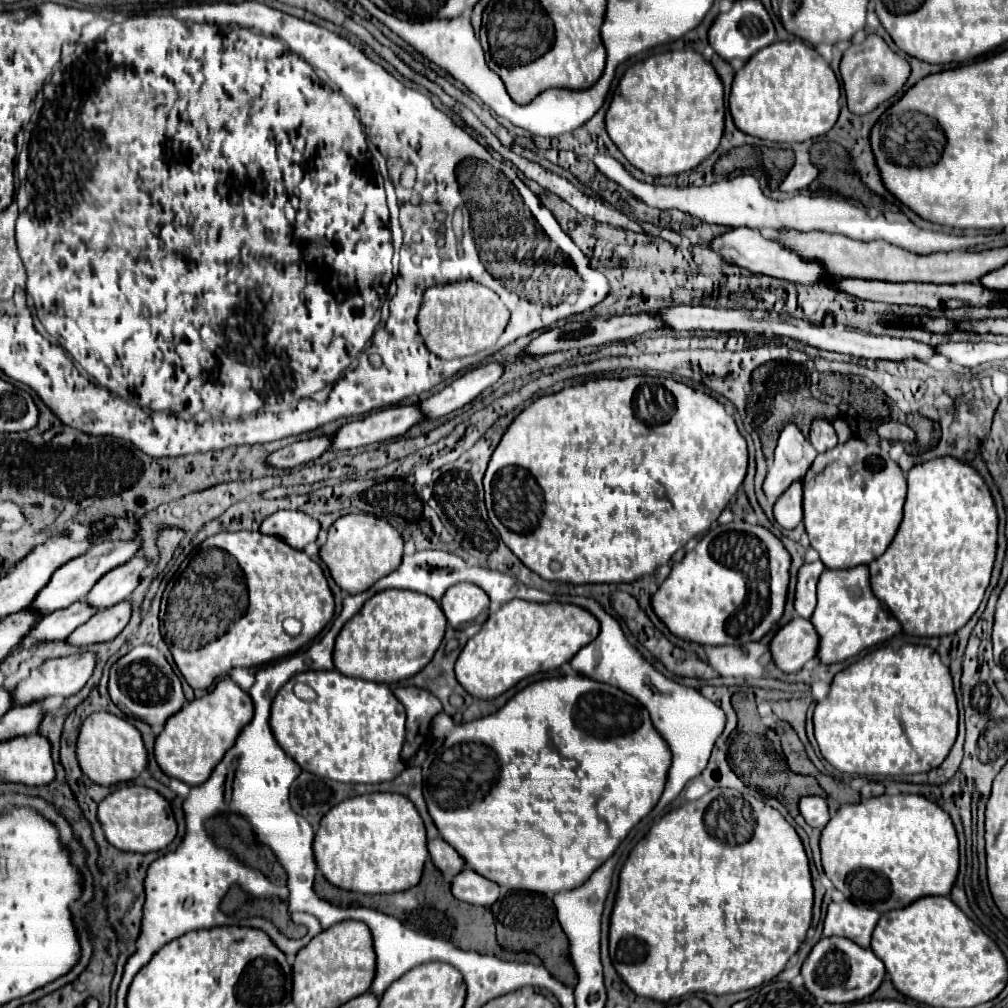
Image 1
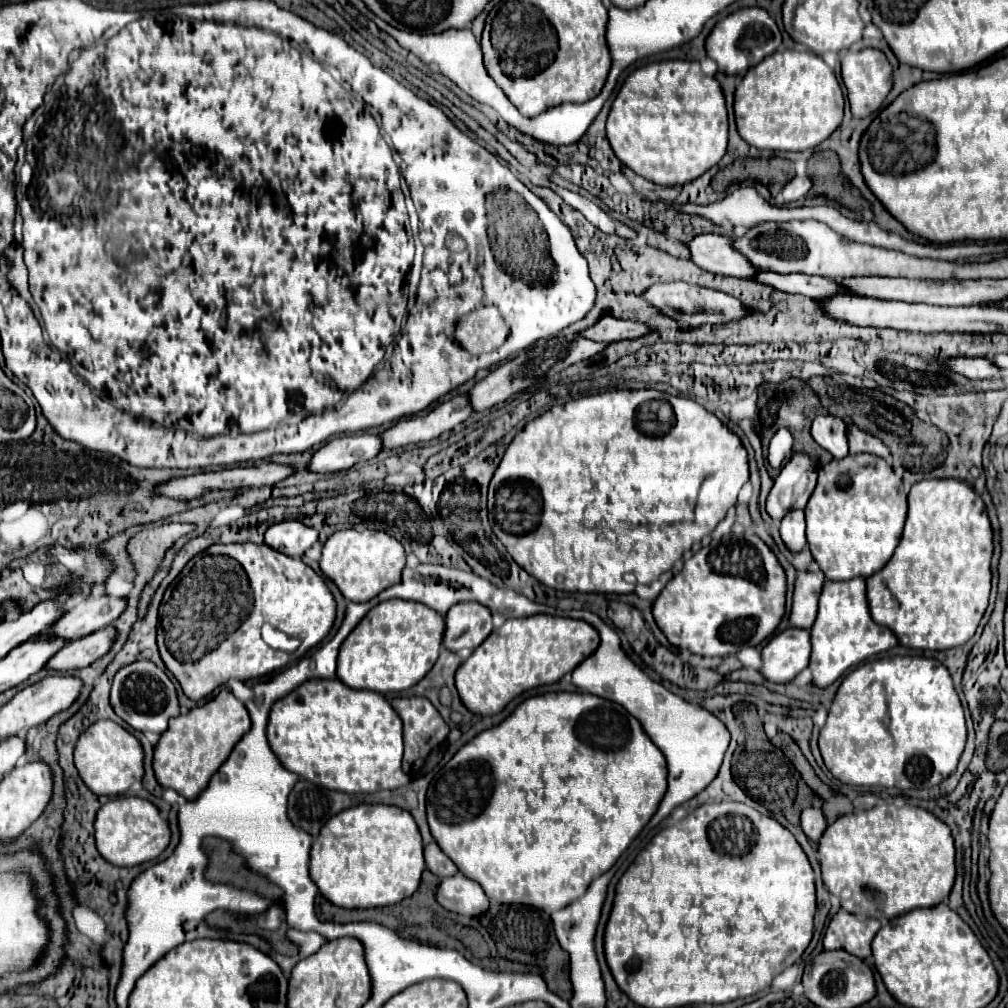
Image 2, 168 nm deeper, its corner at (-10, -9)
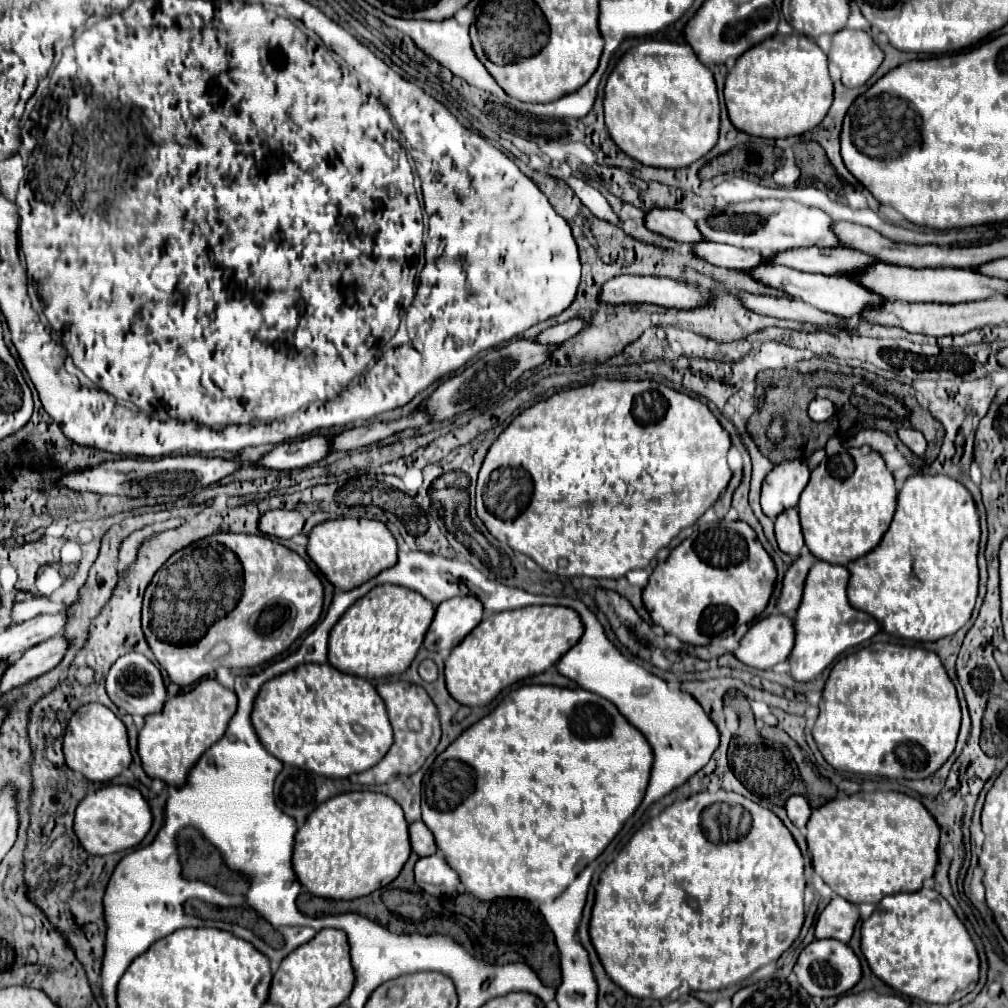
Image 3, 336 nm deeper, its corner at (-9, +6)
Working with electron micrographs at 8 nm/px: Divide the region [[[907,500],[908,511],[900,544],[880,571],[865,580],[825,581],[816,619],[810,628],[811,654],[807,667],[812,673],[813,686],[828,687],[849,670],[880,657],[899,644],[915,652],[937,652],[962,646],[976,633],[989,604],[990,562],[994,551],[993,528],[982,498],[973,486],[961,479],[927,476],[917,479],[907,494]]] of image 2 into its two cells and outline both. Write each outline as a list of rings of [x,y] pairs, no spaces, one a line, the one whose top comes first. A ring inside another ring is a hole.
[[[918,478],[916,484],[912,486],[910,492],[907,494],[908,511],[905,519],[905,524],[900,538],[900,544],[896,547],[893,555],[890,556],[890,560],[880,571],[874,573],[871,577],[865,579],[866,583],[866,599],[868,600],[868,608],[870,616],[874,623],[878,625],[884,625],[888,629],[892,630],[892,633],[896,636],[898,644],[902,647],[909,647],[909,649],[923,651],[937,652],[937,650],[947,650],[964,645],[973,637],[980,624],[982,615],[986,611],[990,597],[990,581],[992,579],[992,572],[990,570],[991,559],[994,551],[993,545],[993,528],[991,527],[989,515],[985,507],[982,498],[977,495],[973,486],[968,485],[961,479],[953,478]]]
[[[861,578],[825,581],[816,619],[810,628],[810,643],[807,667],[812,673],[812,685],[819,688],[828,687],[859,664],[880,657],[883,652],[899,645],[891,629],[872,620],[866,599],[866,583]]]

